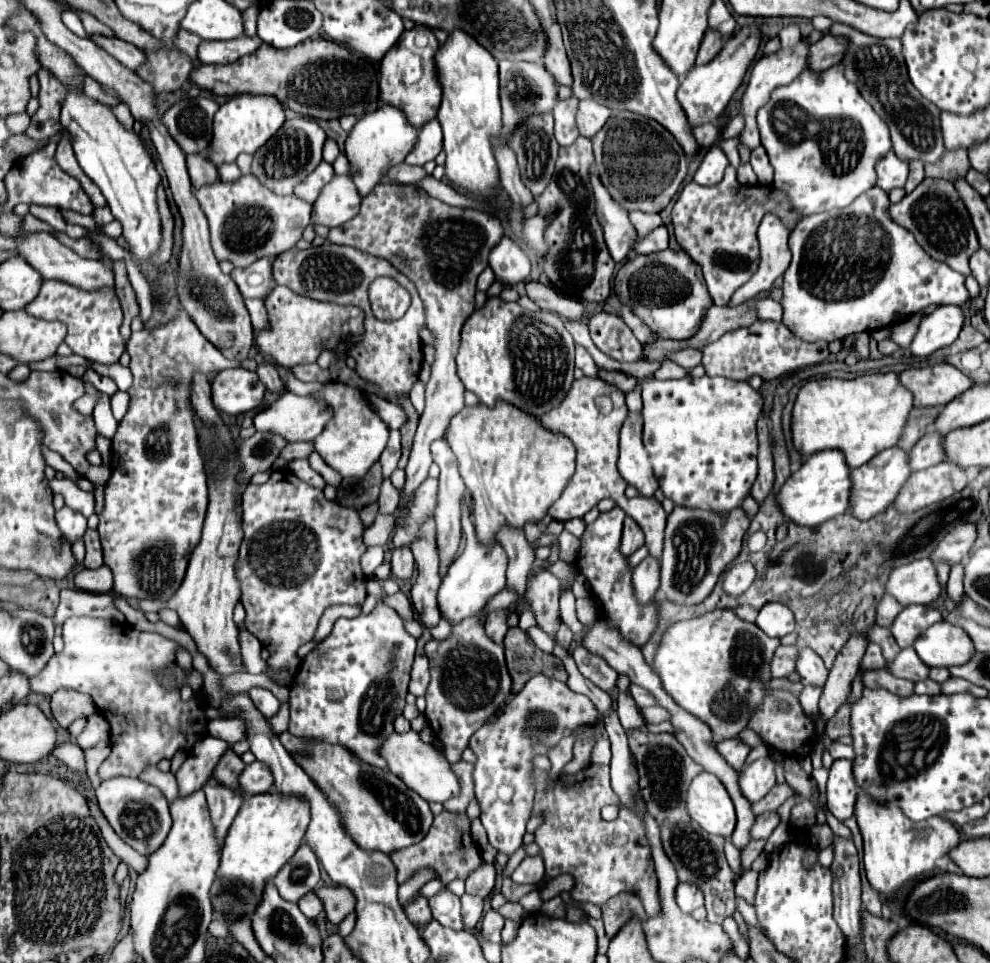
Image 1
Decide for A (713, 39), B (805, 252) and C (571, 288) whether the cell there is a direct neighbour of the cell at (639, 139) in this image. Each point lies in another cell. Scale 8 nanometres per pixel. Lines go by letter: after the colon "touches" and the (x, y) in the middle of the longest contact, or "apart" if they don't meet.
A: apart
B: apart
C: touches (592, 152)

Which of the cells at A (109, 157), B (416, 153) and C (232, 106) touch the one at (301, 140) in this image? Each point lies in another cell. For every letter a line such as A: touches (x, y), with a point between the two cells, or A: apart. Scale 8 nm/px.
A: apart
B: apart
C: touches (270, 137)

